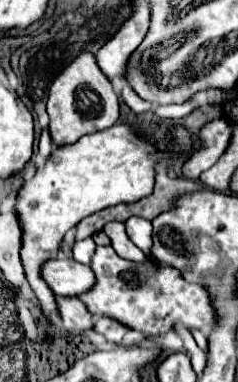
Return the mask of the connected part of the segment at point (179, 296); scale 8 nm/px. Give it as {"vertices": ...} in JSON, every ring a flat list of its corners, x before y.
{"vertices":[[97,247,91,267,95,271,97,283,79,299,87,305,93,315,111,315,121,323,127,323,131,329,139,329,147,335,163,335,171,331,175,323,185,325,187,329,203,329,215,323,211,297,203,287,187,283,175,269,157,265,151,261,135,263,121,259,113,247]]}

